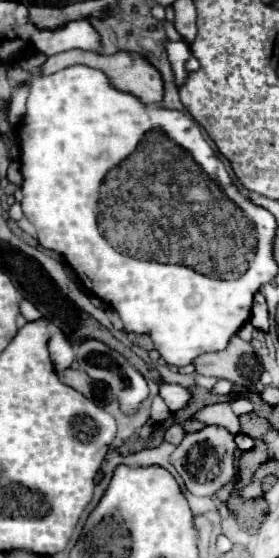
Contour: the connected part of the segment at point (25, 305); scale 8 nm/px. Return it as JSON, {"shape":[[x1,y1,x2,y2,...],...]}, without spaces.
{"shape":[[22,299,20,301,20,313,26,317,26,321,32,321,32,319,40,319,42,317,42,313,28,299]]}

